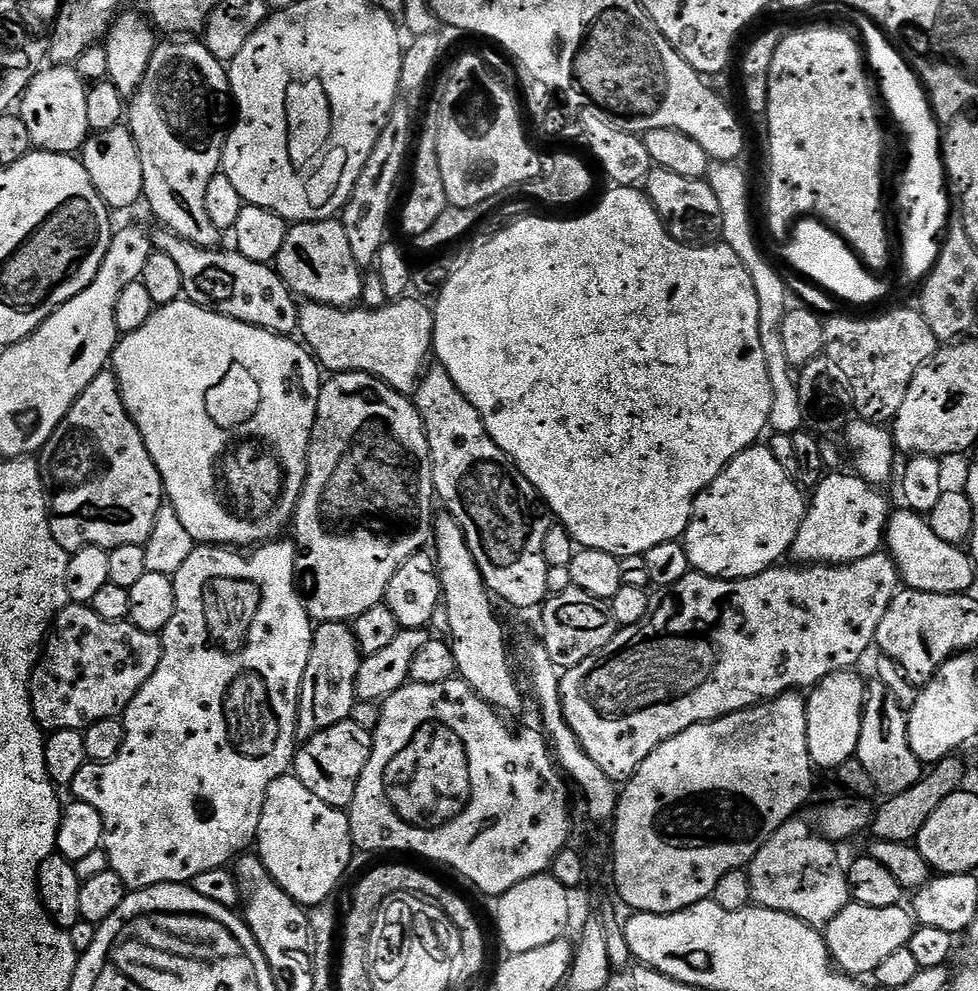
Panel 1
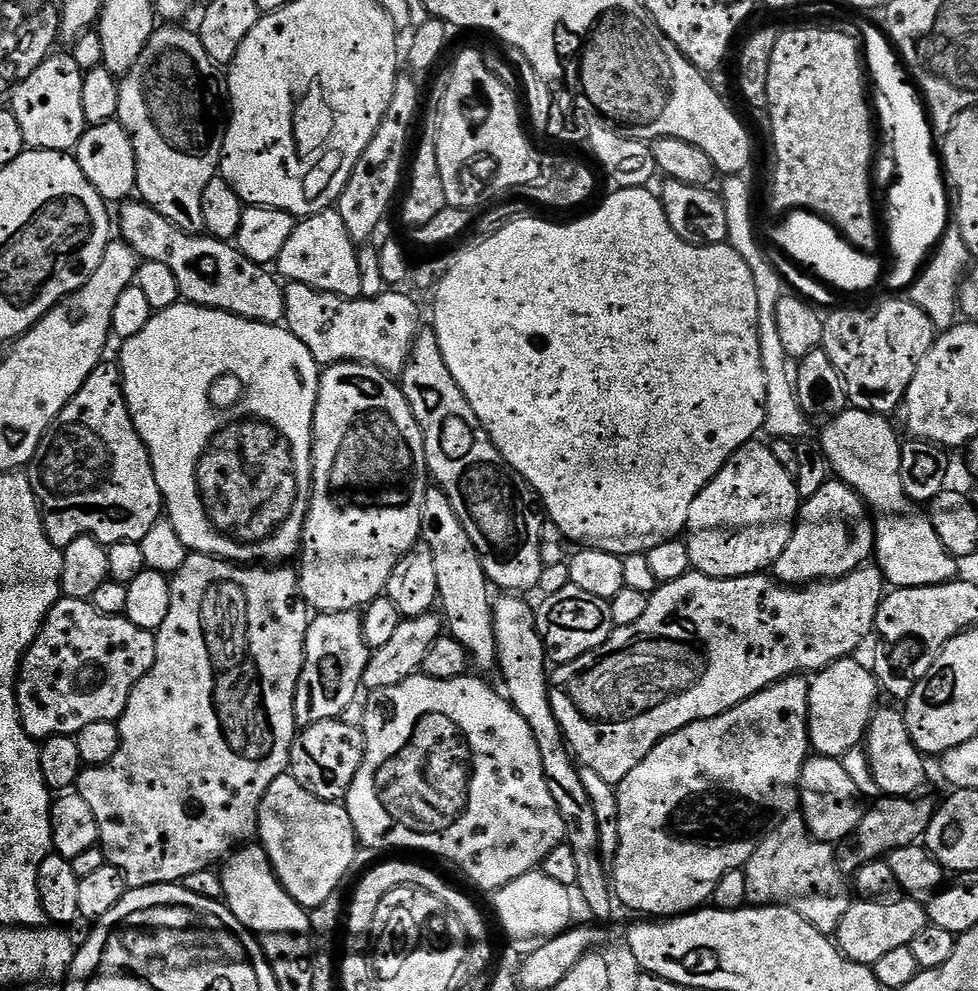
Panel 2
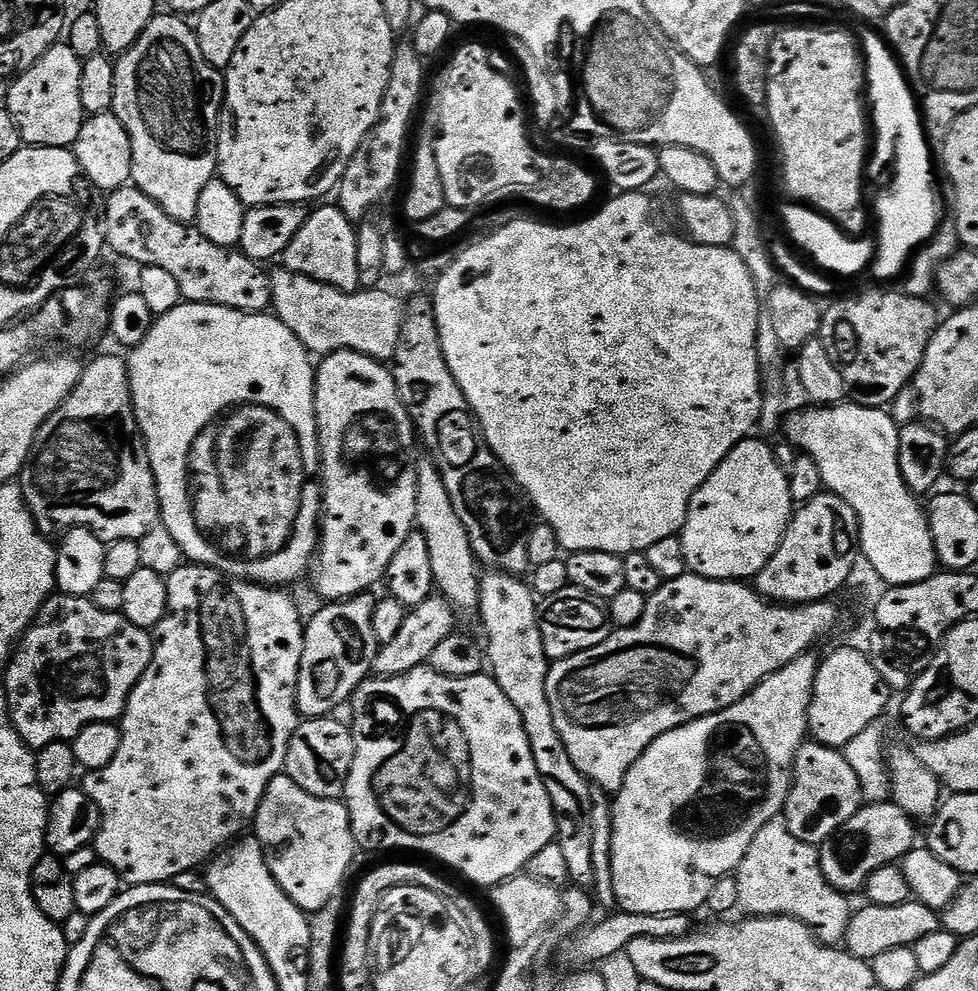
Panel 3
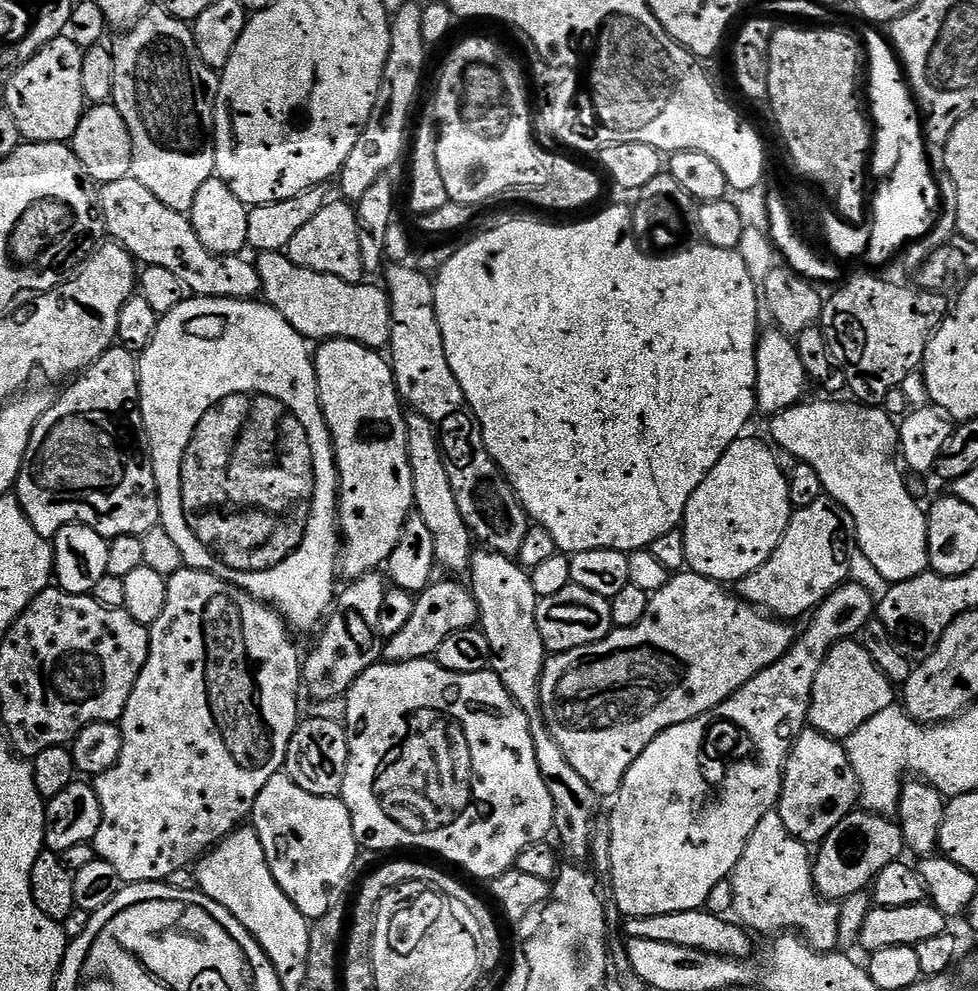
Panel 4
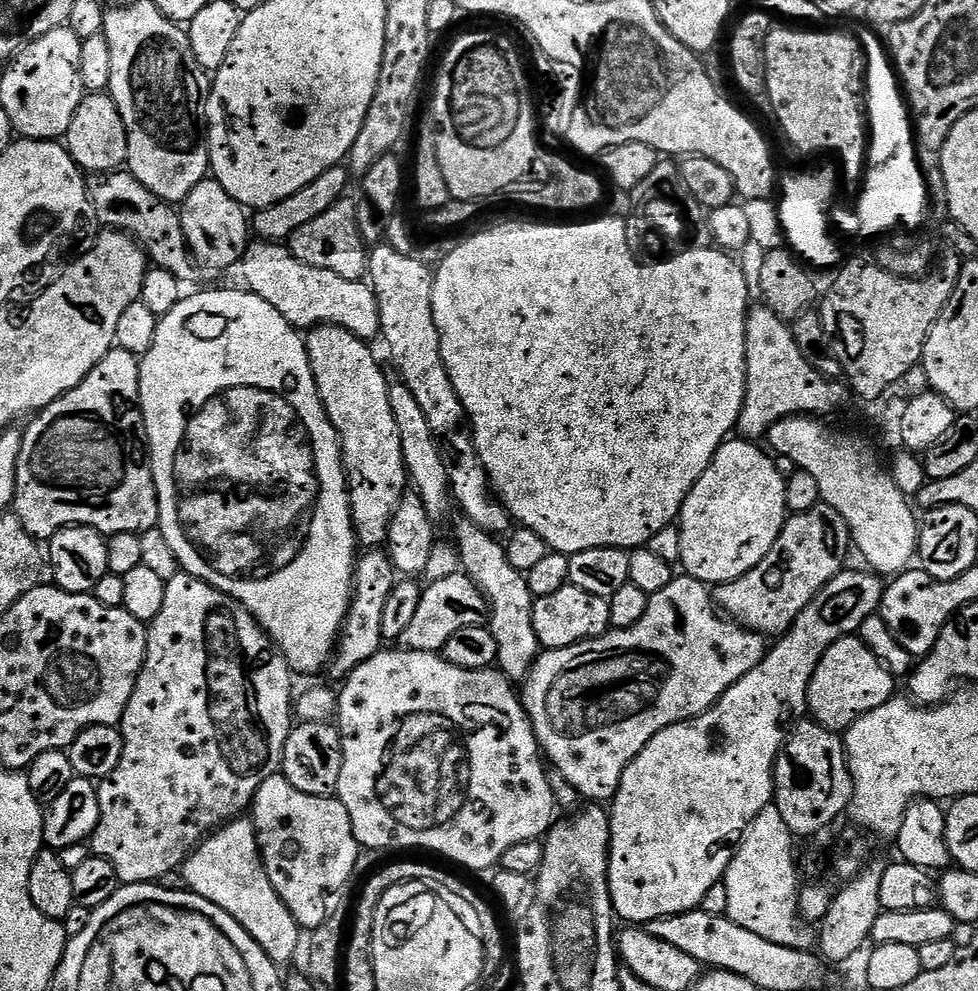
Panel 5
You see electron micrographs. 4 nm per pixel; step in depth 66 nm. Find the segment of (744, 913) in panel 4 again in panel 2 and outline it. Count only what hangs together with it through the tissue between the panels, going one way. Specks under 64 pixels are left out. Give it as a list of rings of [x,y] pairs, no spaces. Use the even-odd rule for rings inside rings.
[[[793,814],[783,820],[766,839],[760,843],[758,850],[748,859],[743,867],[746,874],[746,894],[749,901],[756,906],[778,904],[781,908],[793,908],[806,922],[810,922],[825,934],[835,933],[842,922],[850,903],[850,897],[844,893],[845,873],[838,870],[836,854],[833,845],[825,844],[822,840],[815,840],[808,833],[808,827],[803,815]]]

